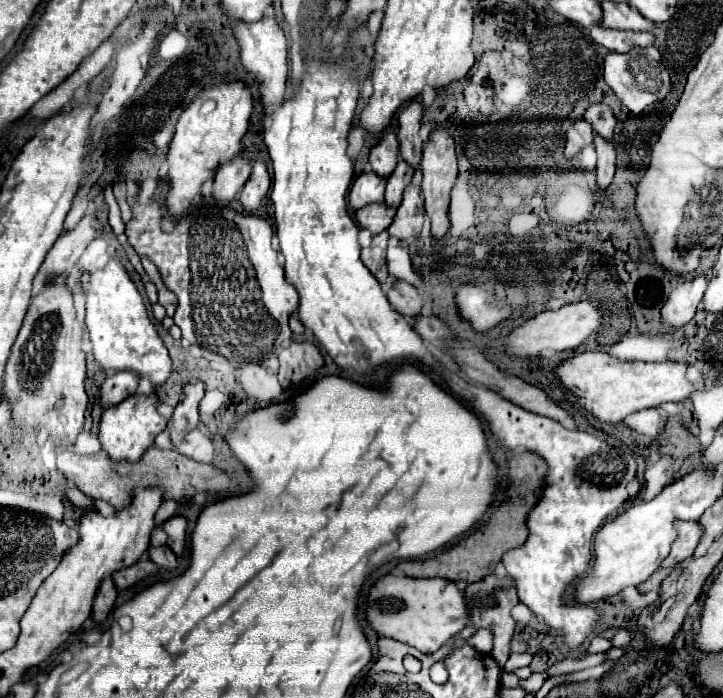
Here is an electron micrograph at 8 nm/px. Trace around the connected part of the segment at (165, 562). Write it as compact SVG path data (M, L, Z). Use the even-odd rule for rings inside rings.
M160 545L160 547L150 549L150 559L152 559L158 567L162 567L162 569L166 569L166 571L178 569L176 555L172 553L172 549L170 549L168 545Z

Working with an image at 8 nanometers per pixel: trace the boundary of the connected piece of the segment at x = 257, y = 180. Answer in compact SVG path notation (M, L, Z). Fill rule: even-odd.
M258 157L252 167L252 175L240 193L240 203L244 213L254 213L260 207L262 199L266 197L268 189L270 189L270 175L266 171L266 163Z

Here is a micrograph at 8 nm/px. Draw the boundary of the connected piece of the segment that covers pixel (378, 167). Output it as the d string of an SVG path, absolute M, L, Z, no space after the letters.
M388 133L382 137L382 141L376 147L372 147L370 165L380 177L388 179L396 163L398 163L398 141L394 133Z

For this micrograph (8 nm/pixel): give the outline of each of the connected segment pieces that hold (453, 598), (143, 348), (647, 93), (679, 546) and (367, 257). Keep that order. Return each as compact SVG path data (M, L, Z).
M390 573L372 583L366 595L366 621L378 635L412 645L422 653L432 653L468 625L468 611L462 589L454 581L440 577L408 579Z
M118 259L90 275L90 289L86 295L86 325L94 345L94 359L106 371L134 371L140 379L146 377L152 387L164 385L172 373L172 359L154 323L148 317L142 295L130 281L124 265Z
M656 47L648 49L634 49L626 55L622 53L608 53L604 59L604 81L612 87L616 97L622 101L626 109L632 113L640 113L652 103L660 103L672 89L670 73L660 63L660 53Z
M676 521L676 539L670 547L668 557L660 563L660 567L674 567L682 559L688 559L694 553L694 547L700 539L700 525L696 521Z
M382 231L376 237L372 237L372 245L362 249L362 263L370 269L370 273L378 279L380 285L386 283L388 269L386 269L386 243L388 243L388 233Z

